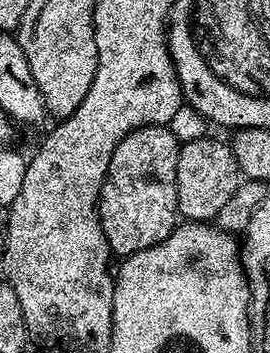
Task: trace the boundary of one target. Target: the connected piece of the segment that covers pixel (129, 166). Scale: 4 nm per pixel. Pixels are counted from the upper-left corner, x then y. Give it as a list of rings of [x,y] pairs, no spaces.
[[[166,126],[138,128],[132,134],[125,136],[120,146],[116,146],[98,201],[98,217],[102,223],[102,233],[106,245],[110,247],[115,257],[125,258],[140,250],[148,250],[148,246],[164,242],[164,238],[168,238],[168,234],[174,232],[180,220],[176,198],[176,162],[179,147],[180,142]]]

